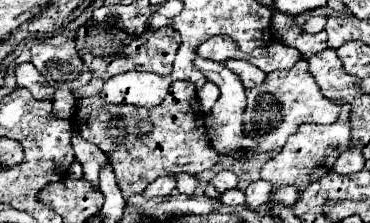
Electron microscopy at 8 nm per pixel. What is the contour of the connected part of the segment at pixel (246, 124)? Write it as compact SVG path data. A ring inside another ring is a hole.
M303 58L287 72L283 70L267 74L263 84L245 88L245 94L247 94L247 108L243 112L243 132L245 136L257 142L257 148L243 148L241 160L249 160L257 154L265 154L271 150L281 150L287 136L293 134L303 122L331 124L341 114L341 102L329 100L321 94L321 88L311 76L309 64Z

